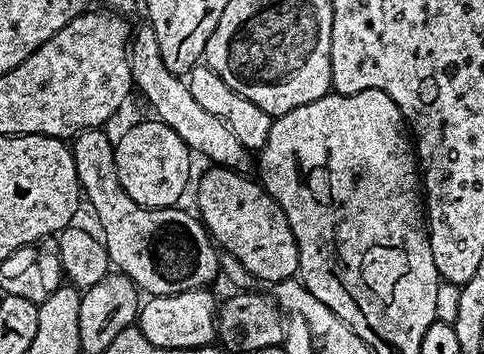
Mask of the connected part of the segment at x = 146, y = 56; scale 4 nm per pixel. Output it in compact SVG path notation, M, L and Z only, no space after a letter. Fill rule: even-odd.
M143 25L144 27L135 28L134 34L130 39L128 56L130 57L130 73L132 81L137 92L144 94L146 102L152 106L151 114L159 119L161 123L170 125L170 129L174 129L174 133L178 133L178 137L182 137L182 141L188 146L193 156L200 157L205 155L215 166L228 167L232 171L241 173L251 172L254 167L253 152L246 149L246 145L242 145L242 141L238 141L238 137L234 137L234 133L230 130L230 125L226 125L226 121L221 121L219 117L214 117L214 113L210 113L206 109L202 109L202 105L198 105L198 101L194 101L194 96L190 94L187 82L181 76L170 73L166 69L165 62L162 61L161 50L158 45L158 37L154 33L151 25Z

